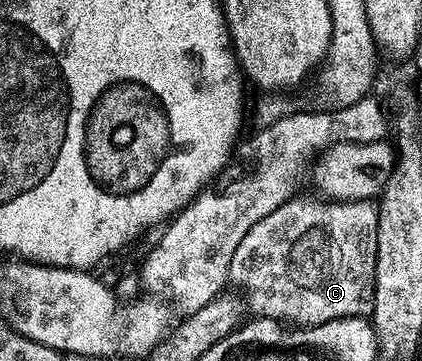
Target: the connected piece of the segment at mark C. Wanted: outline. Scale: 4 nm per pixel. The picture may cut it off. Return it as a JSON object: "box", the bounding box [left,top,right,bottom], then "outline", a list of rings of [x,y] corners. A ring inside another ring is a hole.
{"box":[230,197,376,327],"outline":[[[293,197],[285,205],[281,205],[277,209],[273,209],[273,213],[269,213],[269,217],[261,217],[261,221],[257,221],[257,225],[253,225],[253,229],[246,233],[241,243],[237,246],[236,253],[233,254],[230,282],[232,284],[240,283],[243,287],[248,287],[246,303],[250,310],[256,316],[264,319],[278,319],[287,325],[298,325],[300,327],[316,327],[330,319],[348,319],[354,315],[367,317],[372,314],[372,299],[374,297],[375,277],[376,277],[376,229],[374,227],[375,213],[374,210],[367,209],[366,204],[356,203],[337,203],[334,201],[324,201],[316,199],[299,199]]]}

